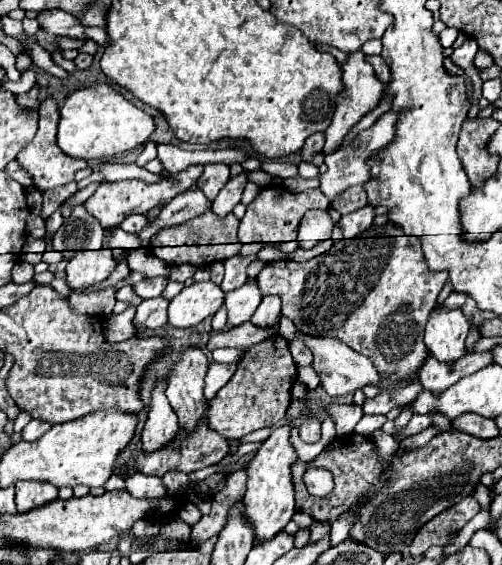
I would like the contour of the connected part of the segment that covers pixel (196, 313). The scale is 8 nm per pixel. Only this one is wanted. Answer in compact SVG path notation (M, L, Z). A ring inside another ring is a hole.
M194 282L192 286L182 288L182 292L172 298L170 308L168 308L168 322L174 328L190 328L190 326L196 326L204 318L214 316L216 310L222 306L222 302L224 302L224 292L222 292L222 288L218 284L214 284L214 282Z

